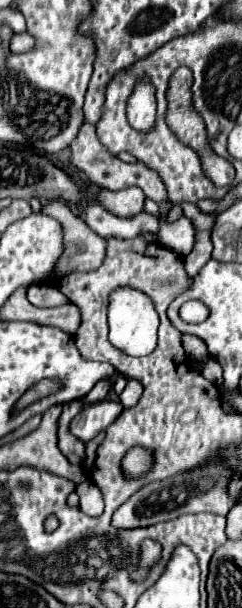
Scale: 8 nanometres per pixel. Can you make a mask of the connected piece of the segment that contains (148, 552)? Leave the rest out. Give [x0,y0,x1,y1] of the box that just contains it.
[133,540,161,580]

